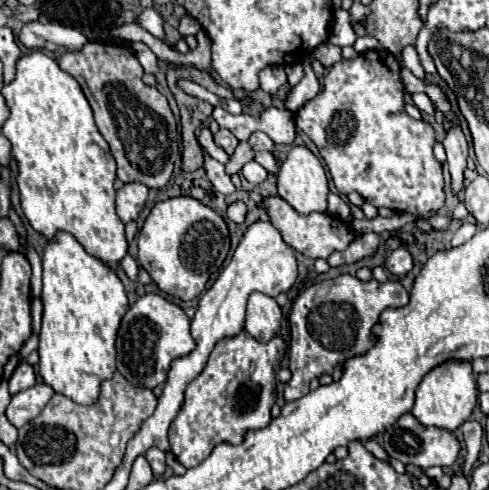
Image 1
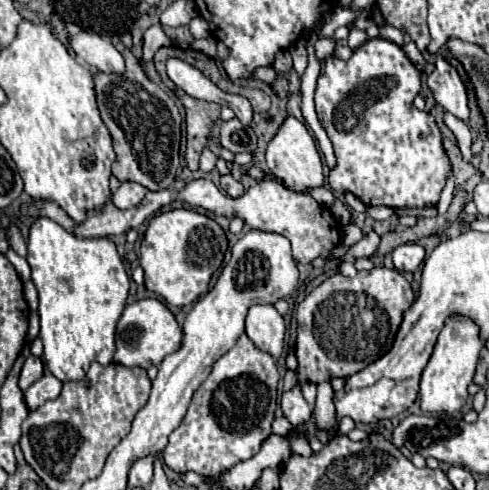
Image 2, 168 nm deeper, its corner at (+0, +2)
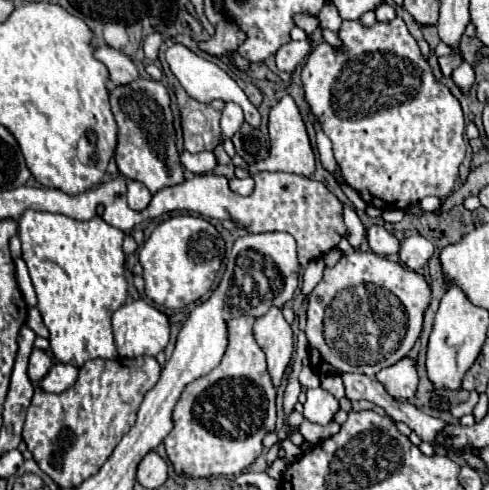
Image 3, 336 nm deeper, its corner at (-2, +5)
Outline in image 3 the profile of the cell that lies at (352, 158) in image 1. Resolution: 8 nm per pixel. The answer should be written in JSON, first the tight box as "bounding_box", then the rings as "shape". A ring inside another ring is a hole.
{"bounding_box":[302,17,466,209],"shape":[[[396,17],[388,23],[376,21],[370,27],[366,27],[362,19],[342,21],[336,35],[344,43],[344,49],[336,51],[326,41],[318,43],[302,69],[302,87],[312,115],[332,141],[344,181],[354,187],[368,205],[378,209],[408,209],[426,195],[448,197],[454,191],[458,167],[464,161],[466,125],[458,99],[446,85],[434,79],[404,19]]]}

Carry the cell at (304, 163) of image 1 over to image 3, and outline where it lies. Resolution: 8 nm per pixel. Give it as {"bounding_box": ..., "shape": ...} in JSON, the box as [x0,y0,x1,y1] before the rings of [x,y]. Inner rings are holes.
{"bounding_box":[246,95,316,177],"shape":[[[284,95],[272,109],[270,109],[270,119],[268,119],[268,131],[270,131],[270,157],[248,164],[246,169],[253,175],[261,171],[286,171],[286,173],[296,173],[302,177],[310,177],[316,169],[316,159],[310,147],[310,139],[304,127],[304,121],[300,117],[300,111],[290,95]]]}

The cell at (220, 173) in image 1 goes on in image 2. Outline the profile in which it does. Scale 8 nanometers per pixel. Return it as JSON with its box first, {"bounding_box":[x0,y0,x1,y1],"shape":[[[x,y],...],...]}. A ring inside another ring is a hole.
{"bounding_box":[220,174,244,198],"shape":[[[230,174],[220,176],[220,188],[222,188],[228,196],[232,196],[232,198],[238,198],[238,196],[242,196],[242,194],[244,194],[242,184],[240,184],[238,180],[234,180]]]}

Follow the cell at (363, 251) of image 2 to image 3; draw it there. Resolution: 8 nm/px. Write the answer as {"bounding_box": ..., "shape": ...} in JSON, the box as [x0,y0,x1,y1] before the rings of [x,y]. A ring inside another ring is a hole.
{"bounding_box":[366,225,400,255],"shape":[[[372,225],[368,231],[366,231],[366,239],[370,243],[370,249],[378,255],[394,255],[398,253],[398,247],[400,247],[400,241],[388,233],[382,225]]]}

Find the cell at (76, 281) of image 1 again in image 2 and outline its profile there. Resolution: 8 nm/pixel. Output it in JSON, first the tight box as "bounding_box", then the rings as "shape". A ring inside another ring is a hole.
{"bounding_box":[28,218,130,382],"shape":[[[40,218],[32,228],[30,228],[30,236],[28,236],[28,264],[32,268],[32,280],[38,288],[38,298],[40,298],[40,306],[38,306],[38,314],[40,314],[40,340],[44,344],[44,362],[48,366],[48,370],[62,382],[72,382],[72,380],[82,380],[86,376],[86,370],[92,362],[100,362],[102,366],[112,364],[114,360],[114,332],[116,332],[116,322],[122,316],[122,310],[126,306],[126,298],[128,298],[128,288],[130,288],[130,280],[126,274],[126,268],[116,252],[114,242],[110,242],[108,238],[78,238],[74,234],[70,234],[66,228],[62,228],[58,222],[50,220],[50,218]]]}

